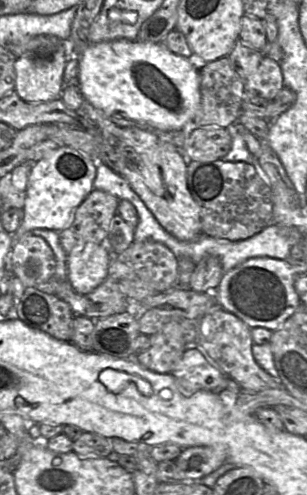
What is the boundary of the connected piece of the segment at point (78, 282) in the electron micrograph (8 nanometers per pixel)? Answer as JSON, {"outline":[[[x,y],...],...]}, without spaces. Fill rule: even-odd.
{"outline":[[[88,242],[67,255],[67,280],[79,294],[88,294],[108,277],[112,254],[106,244]]]}

